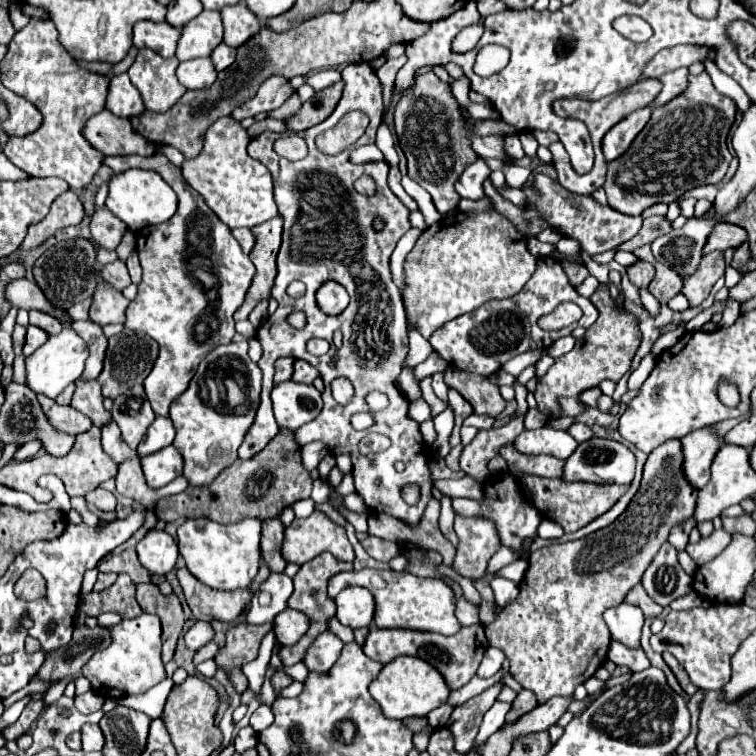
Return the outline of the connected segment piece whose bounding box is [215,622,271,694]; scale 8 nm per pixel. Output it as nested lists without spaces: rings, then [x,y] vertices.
[[[237,624],[227,630],[227,644],[217,652],[215,662],[223,668],[233,684],[233,688],[241,694],[247,688],[247,678],[243,674],[243,664],[257,658],[261,638],[271,630],[271,626],[251,626],[251,624]]]

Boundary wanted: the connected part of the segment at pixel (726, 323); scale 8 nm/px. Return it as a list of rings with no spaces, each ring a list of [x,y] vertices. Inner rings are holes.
[[[728,302],[722,318],[718,324],[719,328],[727,328],[734,324],[735,320],[740,316],[740,304],[738,302]]]

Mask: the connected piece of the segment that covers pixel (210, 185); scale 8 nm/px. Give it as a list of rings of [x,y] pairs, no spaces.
[[[225,116],[211,124],[205,134],[203,150],[197,158],[183,162],[183,178],[187,184],[203,196],[207,206],[217,214],[221,222],[233,228],[253,228],[265,220],[275,218],[277,204],[273,200],[273,182],[269,170],[247,154],[249,136],[235,118]]]

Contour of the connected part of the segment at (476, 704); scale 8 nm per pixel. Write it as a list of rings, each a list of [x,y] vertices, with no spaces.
[[[501,682],[493,684],[491,688],[487,688],[479,696],[467,700],[465,704],[461,704],[453,710],[446,726],[455,736],[455,750],[459,754],[465,754],[467,750],[471,750],[471,746],[475,742],[475,736],[479,732],[483,714],[493,706],[499,690],[501,690]]]

